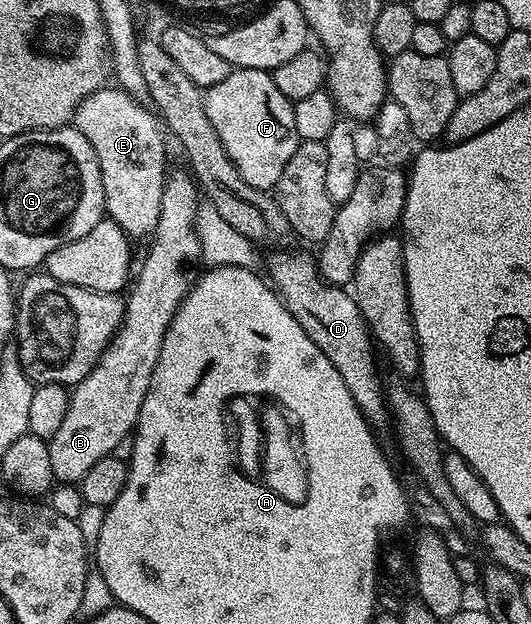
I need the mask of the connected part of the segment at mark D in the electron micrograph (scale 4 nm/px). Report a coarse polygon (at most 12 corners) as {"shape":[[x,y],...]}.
{"shape":[[303,253],[268,280],[374,430],[390,424],[375,342],[352,292]]}

